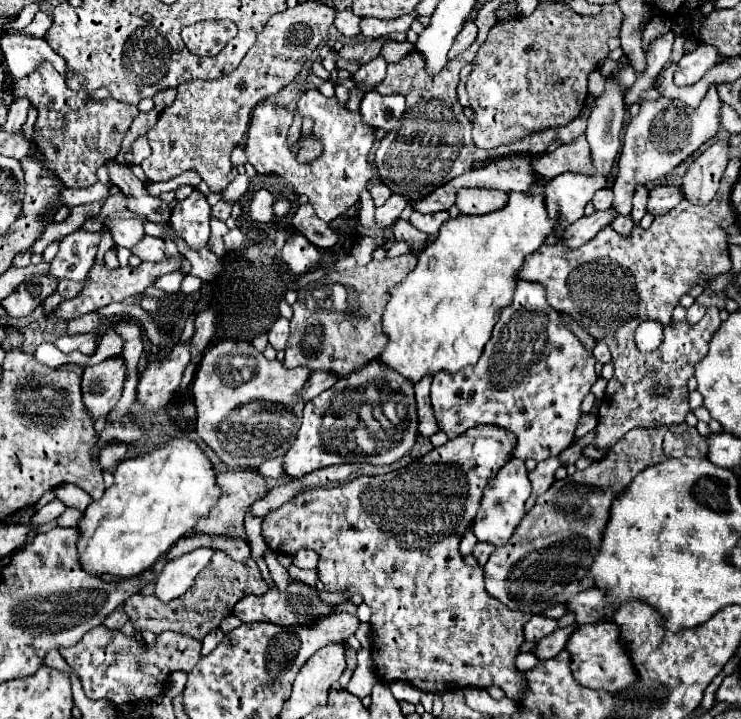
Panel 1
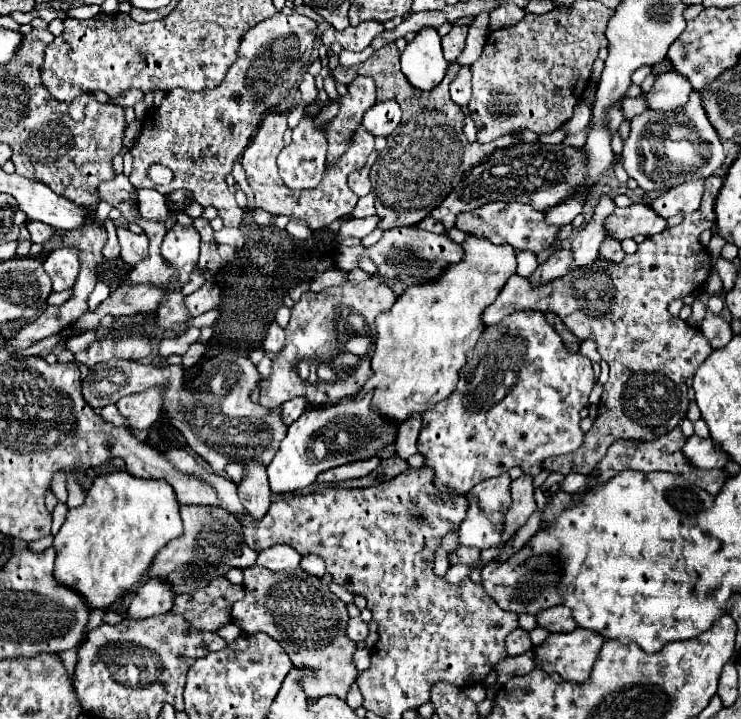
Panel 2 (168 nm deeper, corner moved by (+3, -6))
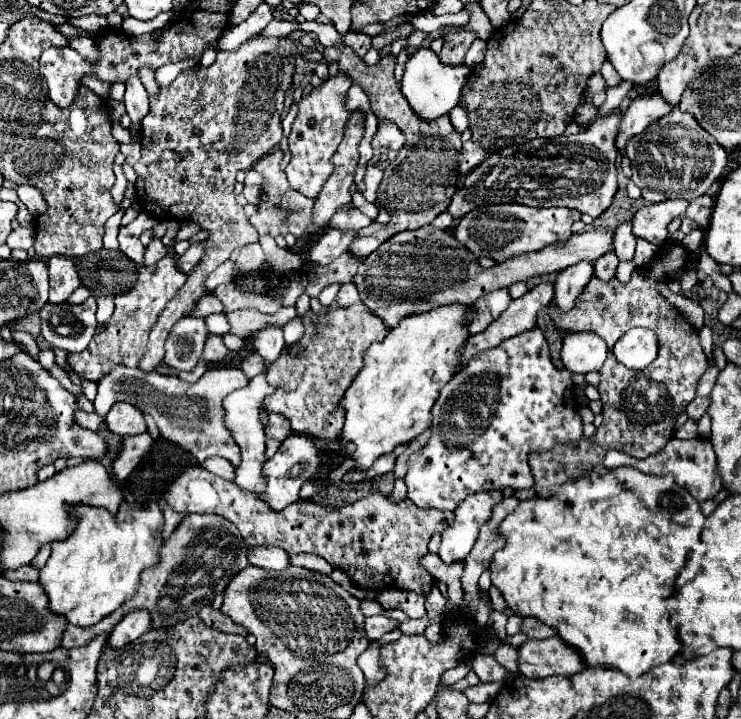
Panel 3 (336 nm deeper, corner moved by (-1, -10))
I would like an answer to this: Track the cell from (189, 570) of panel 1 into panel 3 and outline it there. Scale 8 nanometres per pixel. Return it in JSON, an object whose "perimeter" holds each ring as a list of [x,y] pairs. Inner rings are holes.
{"perimeter":[[[135,610],[131,614],[127,614],[117,628],[109,634],[111,646],[113,648],[121,648],[133,640],[137,640],[141,634],[145,634],[147,630],[151,630],[151,618],[147,614],[147,610]]]}

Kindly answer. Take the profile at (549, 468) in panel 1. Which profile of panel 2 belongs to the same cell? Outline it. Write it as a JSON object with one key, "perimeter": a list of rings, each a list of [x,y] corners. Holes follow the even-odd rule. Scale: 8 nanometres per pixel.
{"perimeter":[[[521,476],[511,482],[511,506],[503,516],[503,540],[501,546],[527,522],[527,518],[537,510],[533,498],[533,478]]]}

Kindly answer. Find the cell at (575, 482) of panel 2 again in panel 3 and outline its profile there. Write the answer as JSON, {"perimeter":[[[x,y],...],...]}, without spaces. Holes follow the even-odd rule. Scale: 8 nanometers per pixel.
{"perimeter":[[[671,438],[663,450],[659,450],[657,454],[651,454],[647,460],[637,460],[619,450],[609,450],[605,455],[603,464],[607,468],[624,465],[635,466],[637,470],[647,472],[647,474],[671,472],[675,476],[677,485],[689,490],[697,500],[707,500],[713,494],[717,494],[719,480],[721,480],[717,470],[715,470],[717,465],[716,455],[711,442],[707,438],[693,438],[689,440]]]}

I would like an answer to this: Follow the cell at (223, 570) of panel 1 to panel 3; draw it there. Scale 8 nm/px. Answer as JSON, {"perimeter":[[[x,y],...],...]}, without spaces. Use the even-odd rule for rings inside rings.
{"perimeter":[[[203,606],[203,610],[199,612],[201,620],[215,628],[215,630],[223,630],[225,634],[241,634],[241,636],[247,636],[247,630],[239,624],[235,624],[227,614],[223,614],[221,610],[215,610],[213,606]]]}

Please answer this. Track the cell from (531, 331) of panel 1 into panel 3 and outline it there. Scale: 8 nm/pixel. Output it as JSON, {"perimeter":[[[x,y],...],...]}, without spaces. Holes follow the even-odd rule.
{"perimeter":[[[537,326],[471,358],[471,362],[443,386],[441,396],[435,402],[437,424],[431,426],[427,446],[409,456],[409,472],[405,476],[409,488],[407,498],[419,508],[455,512],[459,502],[469,494],[493,488],[533,488],[533,474],[527,462],[529,452],[551,450],[557,444],[577,448],[583,440],[583,420],[577,414],[575,388],[573,374],[553,366],[549,346]]]}

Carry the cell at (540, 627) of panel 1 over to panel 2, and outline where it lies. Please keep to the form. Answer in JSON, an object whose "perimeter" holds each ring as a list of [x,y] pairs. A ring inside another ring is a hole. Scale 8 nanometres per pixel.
{"perimeter":[[[515,628],[507,638],[505,638],[505,648],[507,648],[507,656],[521,656],[525,652],[529,652],[533,648],[531,640],[529,640],[529,632]]]}

